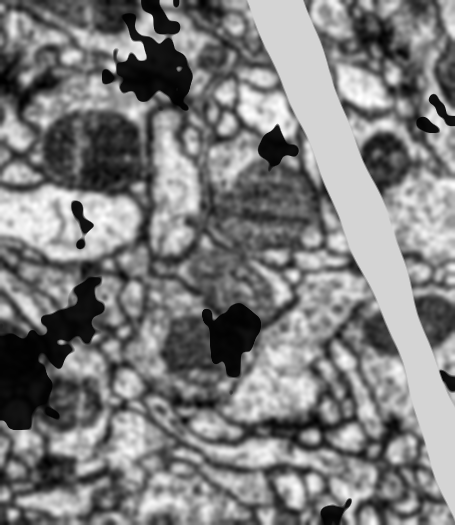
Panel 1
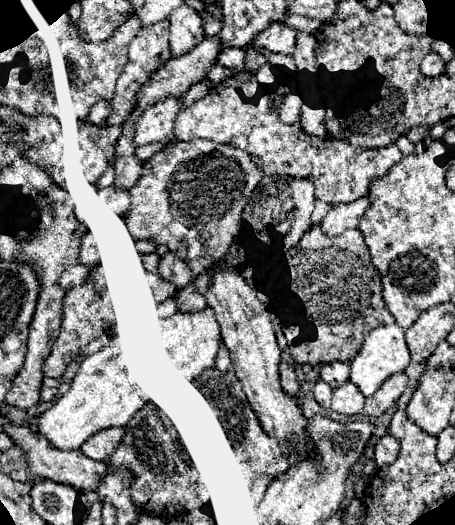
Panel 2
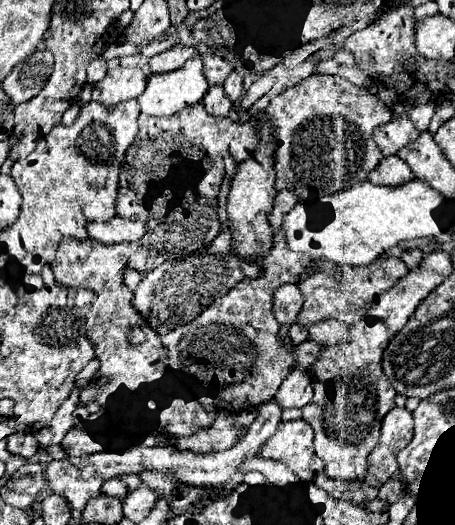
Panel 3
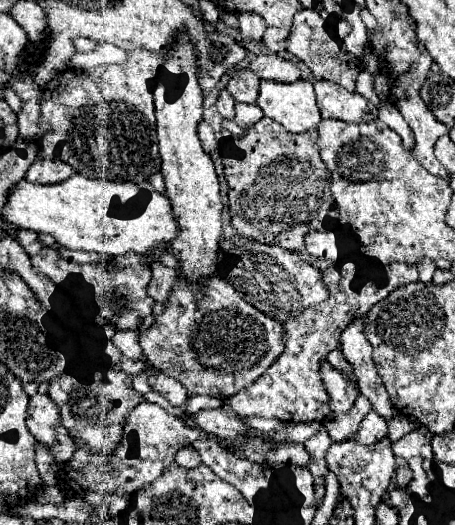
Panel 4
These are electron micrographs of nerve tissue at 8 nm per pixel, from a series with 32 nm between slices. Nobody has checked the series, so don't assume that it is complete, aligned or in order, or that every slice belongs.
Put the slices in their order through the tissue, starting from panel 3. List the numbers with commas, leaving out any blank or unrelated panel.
3, 1, 2, 4

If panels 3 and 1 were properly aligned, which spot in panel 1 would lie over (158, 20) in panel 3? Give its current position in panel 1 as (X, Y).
(320, 12)

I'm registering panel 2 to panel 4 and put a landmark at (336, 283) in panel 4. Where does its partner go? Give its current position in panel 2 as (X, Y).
(327, 181)

